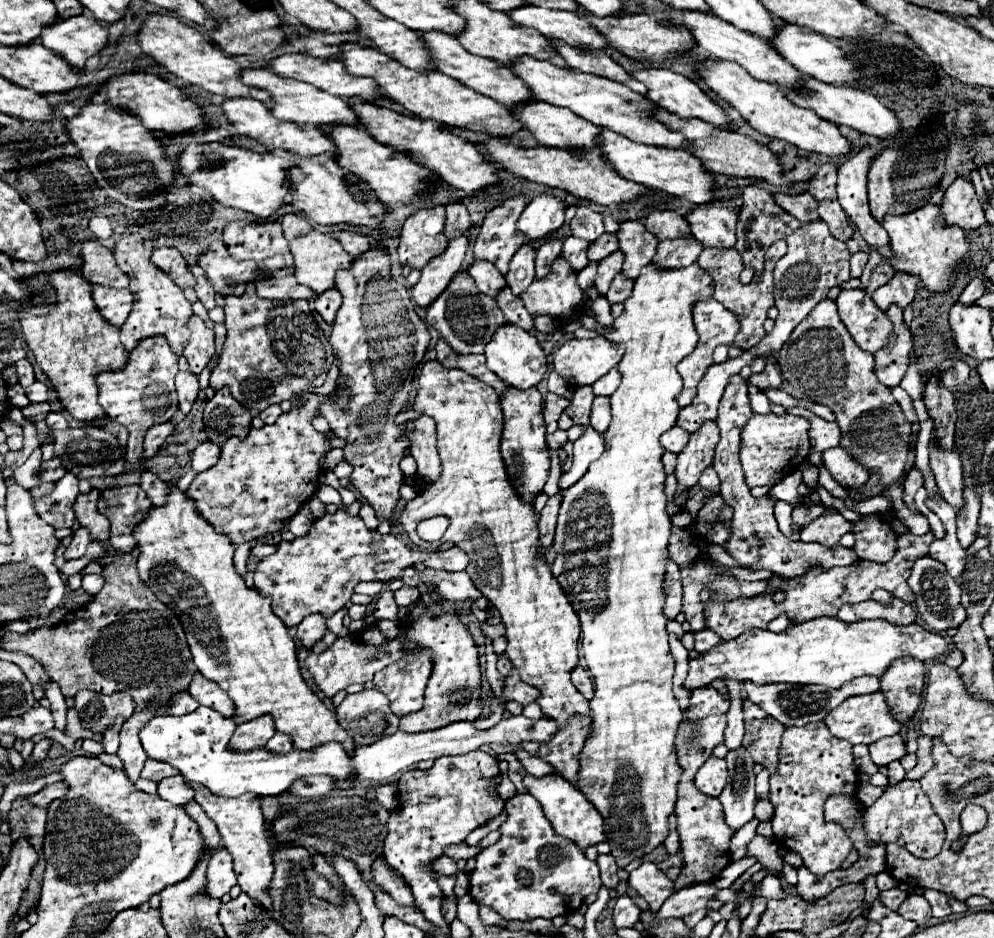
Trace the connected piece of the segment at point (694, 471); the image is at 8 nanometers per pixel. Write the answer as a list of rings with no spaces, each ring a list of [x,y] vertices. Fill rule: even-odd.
[[[706,422],[698,432],[690,436],[688,446],[678,454],[678,466],[676,466],[678,486],[682,490],[698,484],[702,470],[712,464],[716,444],[718,444],[716,422]]]

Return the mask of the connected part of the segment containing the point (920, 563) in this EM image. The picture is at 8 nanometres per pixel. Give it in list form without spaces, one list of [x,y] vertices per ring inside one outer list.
[[[924,556],[924,558],[916,560],[914,568],[912,568],[912,576],[908,578],[908,586],[916,594],[916,610],[918,610],[920,618],[934,632],[946,632],[950,628],[958,628],[966,620],[966,610],[964,610],[964,606],[960,602],[960,586],[946,572],[942,562],[934,560],[930,556]]]

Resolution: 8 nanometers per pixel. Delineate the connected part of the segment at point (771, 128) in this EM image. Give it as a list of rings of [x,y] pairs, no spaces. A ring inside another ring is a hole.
[[[706,60],[700,64],[700,78],[718,94],[718,98],[730,102],[736,110],[740,110],[740,114],[748,120],[748,124],[754,130],[770,138],[780,138],[788,144],[798,146],[800,150],[816,152],[824,156],[844,156],[852,150],[852,144],[840,134],[838,126],[826,120],[820,120],[814,112],[790,102],[786,98],[786,92],[778,88],[778,84],[754,80],[740,64],[722,62],[722,60]]]

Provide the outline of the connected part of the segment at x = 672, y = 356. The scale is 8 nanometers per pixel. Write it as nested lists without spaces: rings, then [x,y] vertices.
[[[648,264],[646,268],[642,268],[640,276],[636,278],[632,296],[624,304],[624,312],[610,326],[596,328],[596,332],[600,336],[604,336],[606,340],[622,342],[626,346],[626,354],[624,354],[622,362],[618,364],[618,372],[622,374],[622,382],[616,388],[616,392],[610,396],[612,422],[610,422],[610,428],[602,434],[604,436],[604,444],[606,444],[606,452],[596,462],[590,464],[590,468],[582,476],[582,480],[578,480],[574,486],[564,490],[564,494],[562,494],[562,508],[560,508],[560,516],[558,516],[558,526],[556,526],[556,538],[554,538],[554,548],[556,548],[558,556],[554,560],[552,574],[560,582],[560,586],[564,588],[564,592],[568,596],[568,600],[572,602],[572,606],[576,608],[576,612],[580,616],[580,622],[582,622],[582,654],[584,654],[588,670],[592,672],[592,678],[594,678],[594,698],[590,700],[594,722],[592,722],[592,728],[590,728],[590,736],[586,738],[586,744],[584,744],[582,754],[580,754],[578,788],[594,804],[594,808],[602,814],[606,836],[608,836],[608,844],[612,848],[610,854],[616,858],[616,864],[620,868],[628,866],[636,858],[642,858],[642,856],[650,854],[656,846],[660,846],[666,840],[666,836],[668,836],[668,816],[674,812],[676,786],[678,786],[678,780],[682,776],[682,770],[678,768],[678,758],[674,756],[674,738],[676,738],[676,730],[678,730],[678,726],[682,722],[682,710],[678,706],[678,700],[672,694],[674,658],[670,654],[670,646],[668,646],[668,638],[666,638],[668,620],[666,616],[662,616],[662,600],[664,600],[662,580],[664,580],[664,574],[666,574],[666,562],[670,558],[670,554],[668,554],[668,538],[672,534],[670,532],[672,522],[670,522],[670,516],[666,512],[666,494],[664,494],[666,474],[664,474],[664,466],[662,466],[662,460],[660,460],[662,454],[664,454],[664,448],[662,448],[658,438],[676,424],[676,416],[680,412],[680,408],[678,408],[678,404],[674,400],[676,394],[682,390],[682,376],[678,374],[676,364],[684,356],[688,356],[692,352],[692,348],[696,346],[696,342],[698,342],[698,334],[694,332],[694,322],[692,322],[692,306],[698,300],[710,298],[712,290],[714,290],[714,282],[696,264],[692,264],[688,268],[682,268],[682,270],[674,270],[674,272],[660,272],[658,268]]]

